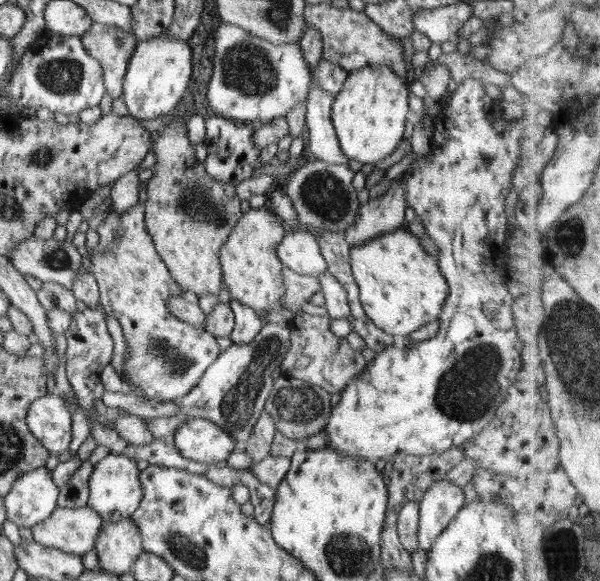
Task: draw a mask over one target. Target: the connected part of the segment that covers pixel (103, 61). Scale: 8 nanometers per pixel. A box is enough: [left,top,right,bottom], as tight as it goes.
[81,22,139,99]

